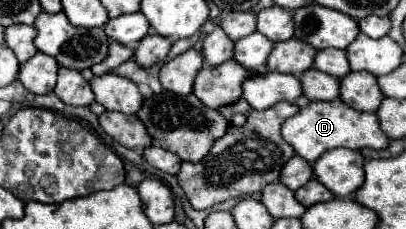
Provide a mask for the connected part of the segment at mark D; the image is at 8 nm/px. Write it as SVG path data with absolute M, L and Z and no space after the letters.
M331 100L331 102L311 102L309 106L301 108L299 114L291 116L283 124L283 138L295 148L295 152L305 158L307 162L315 162L323 152L333 148L373 148L383 150L387 148L387 134L379 126L379 118L373 112L357 112L343 100Z

